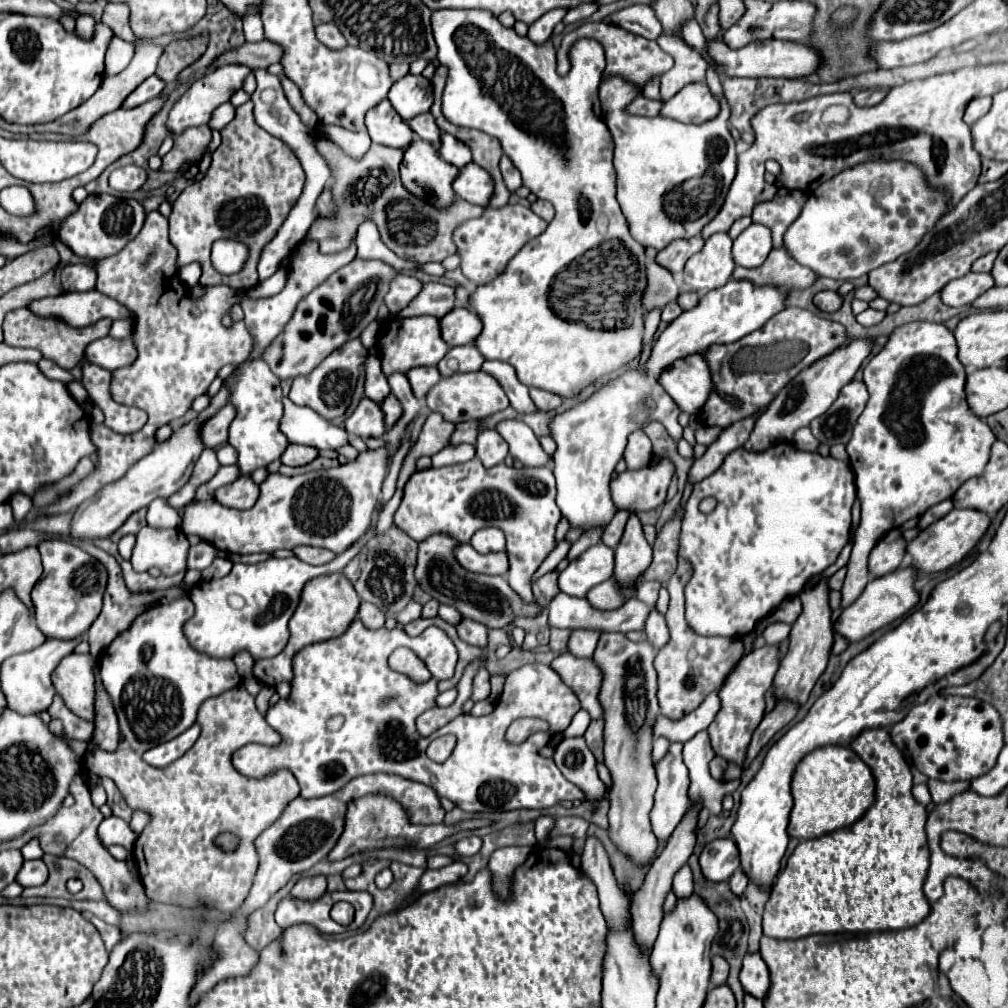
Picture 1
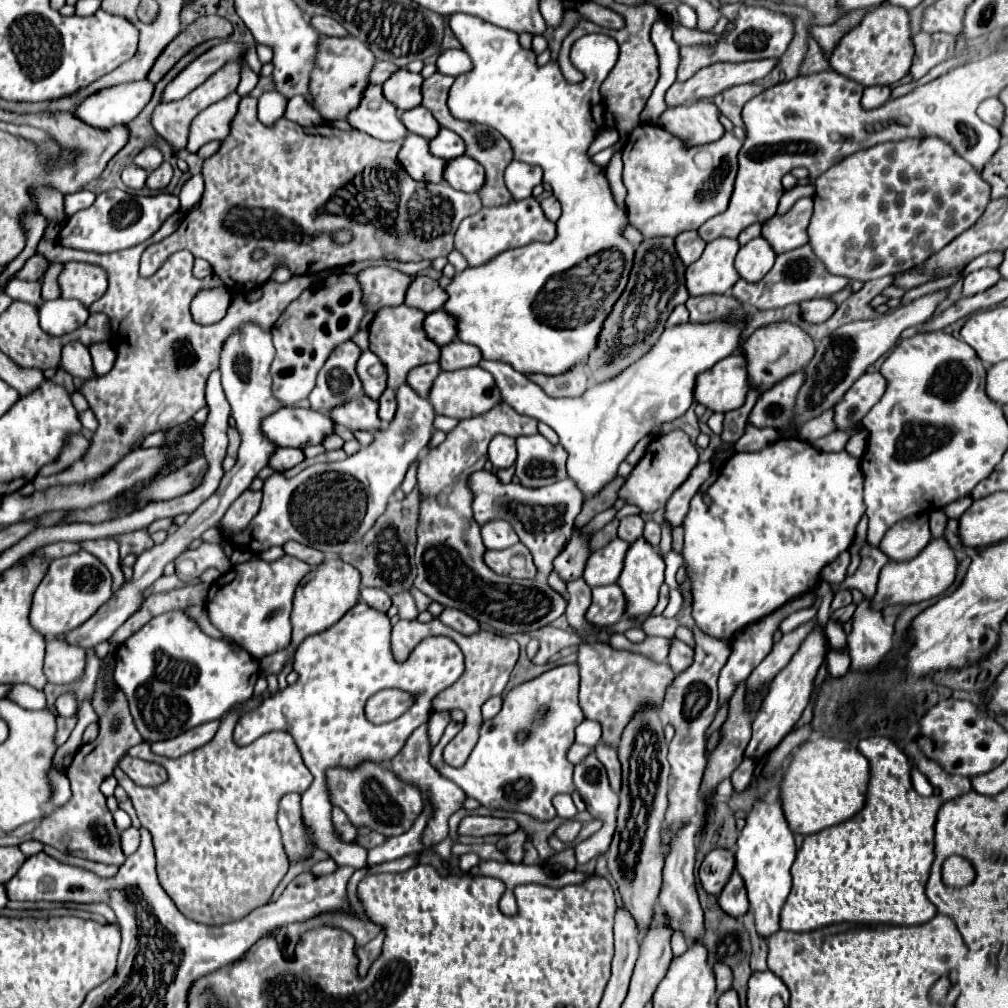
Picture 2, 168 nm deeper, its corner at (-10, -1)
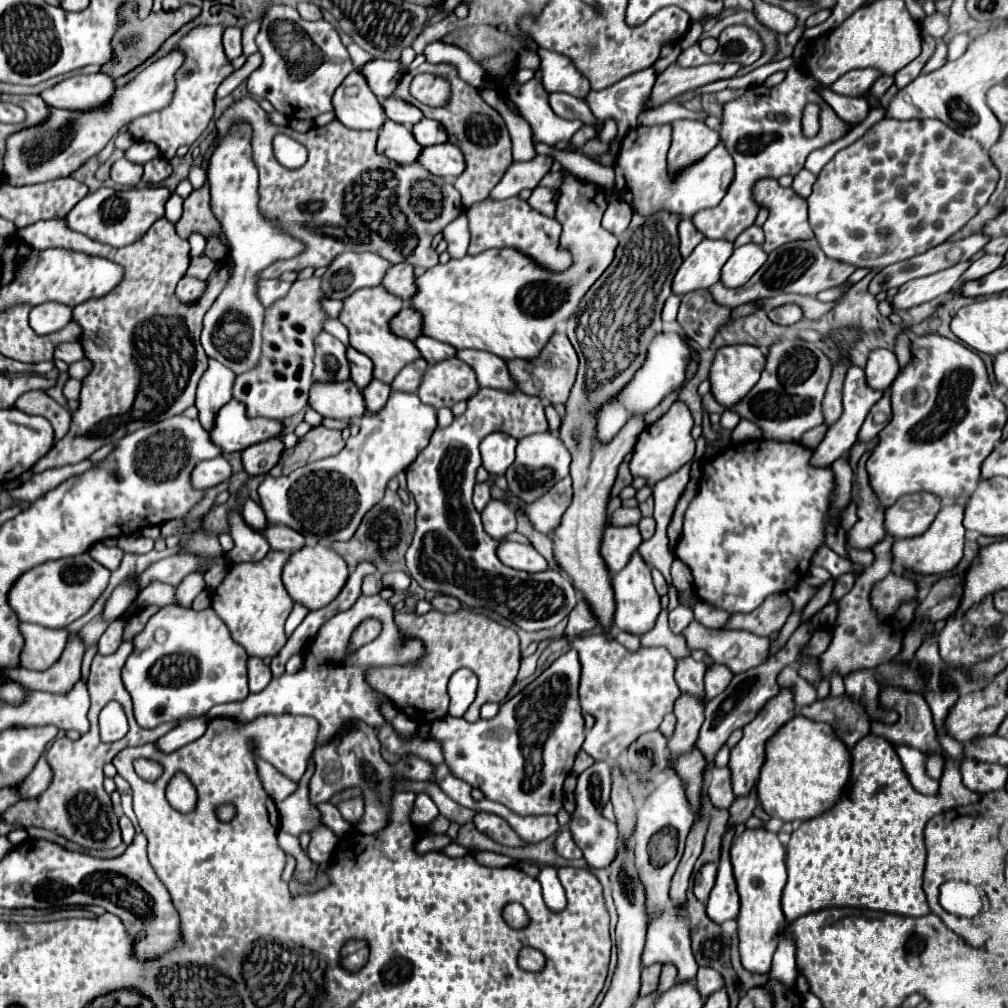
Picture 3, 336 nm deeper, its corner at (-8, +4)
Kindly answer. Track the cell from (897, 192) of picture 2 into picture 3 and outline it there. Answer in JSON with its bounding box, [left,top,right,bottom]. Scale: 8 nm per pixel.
[808,119,998,269]

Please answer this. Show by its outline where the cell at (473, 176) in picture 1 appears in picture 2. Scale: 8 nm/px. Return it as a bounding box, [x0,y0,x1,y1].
[444,156,484,192]

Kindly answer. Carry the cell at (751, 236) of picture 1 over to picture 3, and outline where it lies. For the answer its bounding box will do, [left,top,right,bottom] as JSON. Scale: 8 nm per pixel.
[722,245,768,287]

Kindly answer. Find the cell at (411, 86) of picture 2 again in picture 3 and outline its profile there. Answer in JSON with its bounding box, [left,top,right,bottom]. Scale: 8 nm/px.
[362,59,402,99]

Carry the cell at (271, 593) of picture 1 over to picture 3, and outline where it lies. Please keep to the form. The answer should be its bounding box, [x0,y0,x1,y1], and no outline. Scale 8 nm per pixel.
[212,551,294,657]

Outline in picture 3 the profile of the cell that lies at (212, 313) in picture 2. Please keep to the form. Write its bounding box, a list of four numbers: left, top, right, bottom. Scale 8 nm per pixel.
[176,277,208,305]

